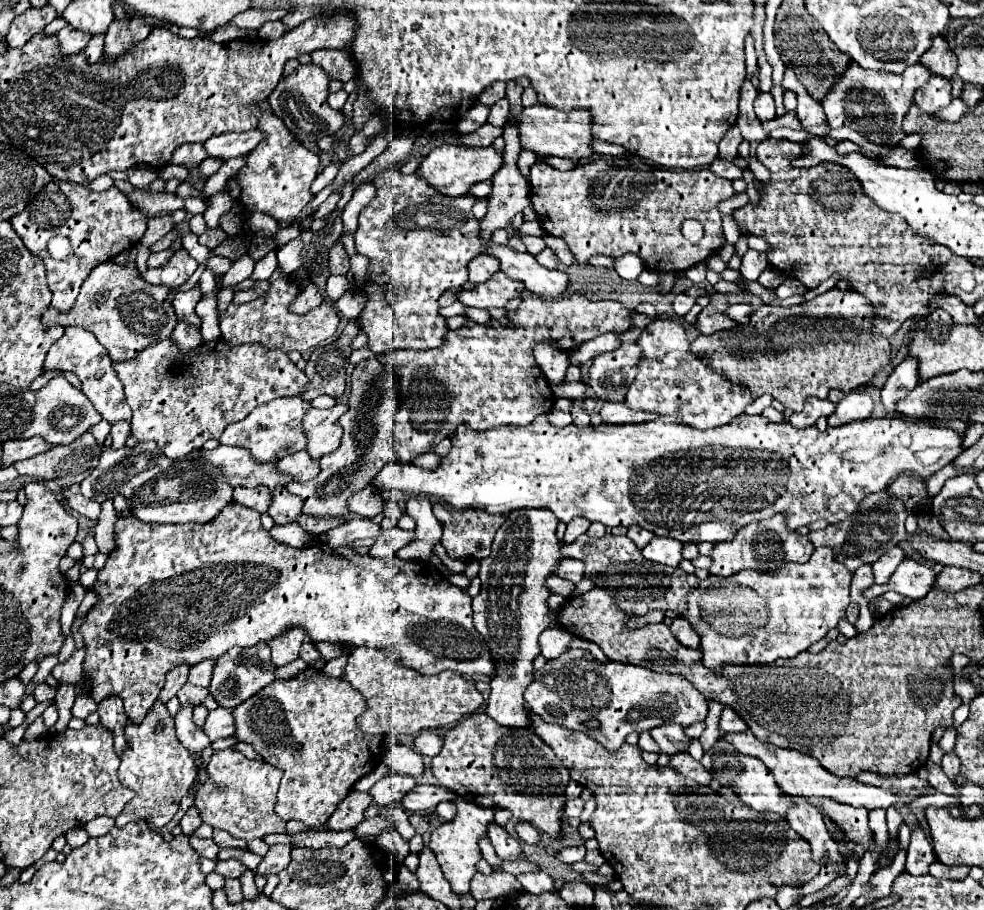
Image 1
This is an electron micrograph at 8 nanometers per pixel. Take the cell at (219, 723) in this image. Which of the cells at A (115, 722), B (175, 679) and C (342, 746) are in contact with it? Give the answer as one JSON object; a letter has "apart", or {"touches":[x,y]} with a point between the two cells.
{"A":"apart","B":"apart","C":{"touches":[234,722]}}

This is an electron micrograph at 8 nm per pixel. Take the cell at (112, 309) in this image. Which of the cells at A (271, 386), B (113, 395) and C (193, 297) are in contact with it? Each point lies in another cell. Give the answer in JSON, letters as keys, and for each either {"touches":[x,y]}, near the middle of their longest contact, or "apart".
{"A":{"touches":[142,350]},"B":{"touches":[95,336]},"C":{"touches":[173,307]}}

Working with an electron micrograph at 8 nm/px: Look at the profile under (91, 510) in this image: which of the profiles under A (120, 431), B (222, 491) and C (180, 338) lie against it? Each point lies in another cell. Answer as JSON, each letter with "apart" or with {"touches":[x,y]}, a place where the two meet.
{"A":"apart","B":{"touches":[87,497]},"C":"apart"}

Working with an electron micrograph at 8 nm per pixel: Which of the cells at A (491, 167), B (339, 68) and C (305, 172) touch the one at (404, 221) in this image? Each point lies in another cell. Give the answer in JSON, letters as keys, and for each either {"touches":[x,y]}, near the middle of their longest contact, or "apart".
{"A":{"touches":[437,189]},"B":"apart","C":"apart"}

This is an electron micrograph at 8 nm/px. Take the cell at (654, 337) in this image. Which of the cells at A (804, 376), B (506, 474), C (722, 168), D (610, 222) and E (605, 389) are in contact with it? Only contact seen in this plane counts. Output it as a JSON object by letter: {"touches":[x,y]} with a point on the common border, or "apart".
{"A":{"touches":[719,371]},"B":{"touches":[697,427]},"C":"apart","D":"apart","E":{"touches":[637,369]}}

